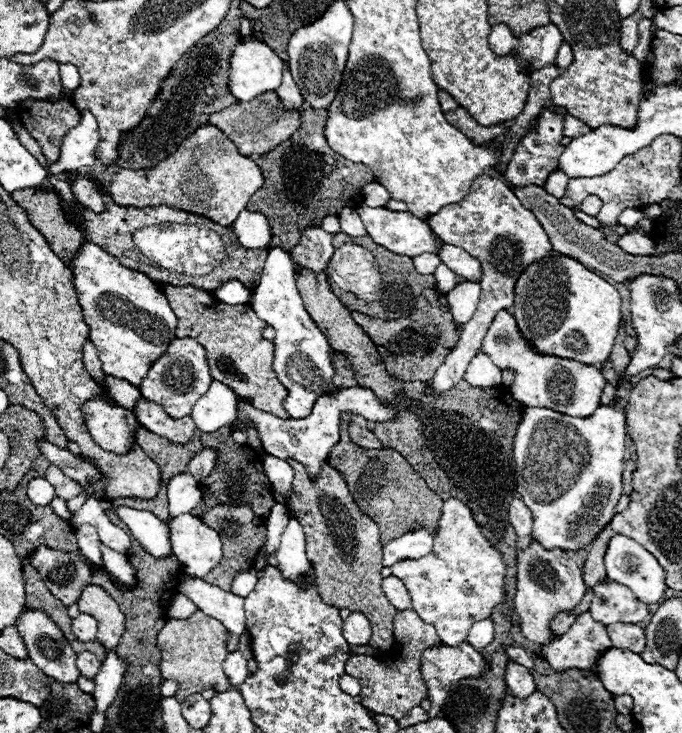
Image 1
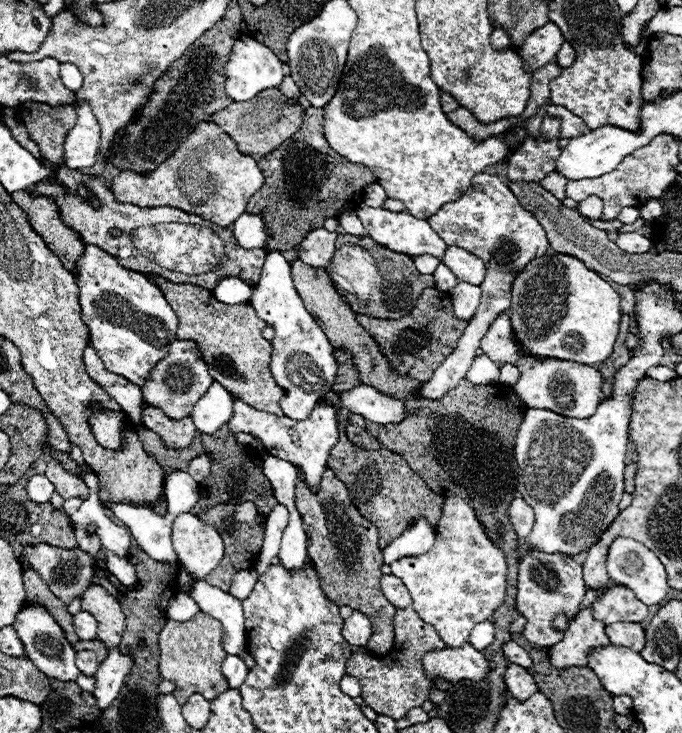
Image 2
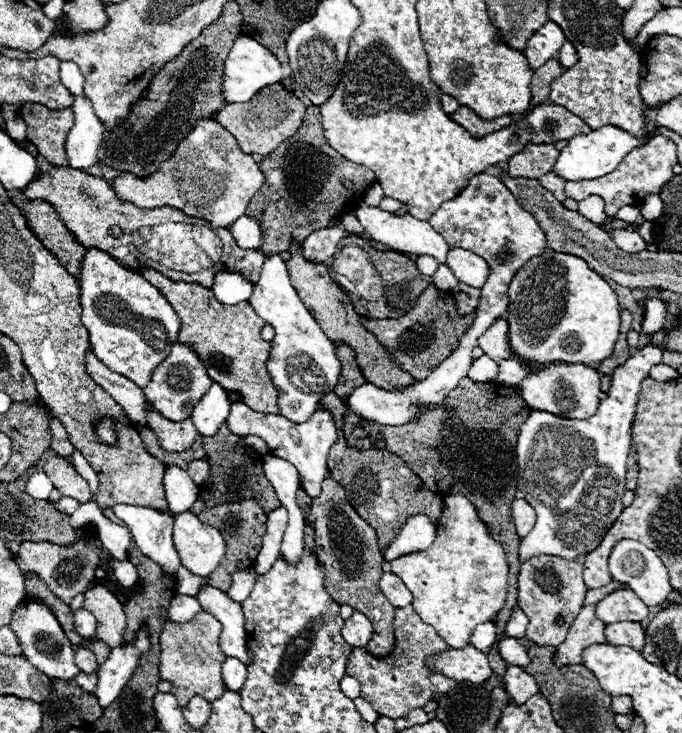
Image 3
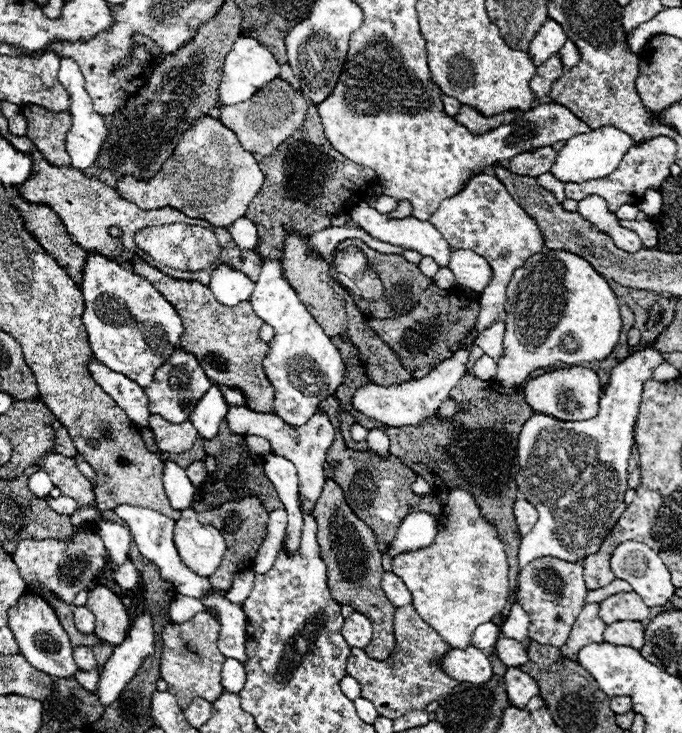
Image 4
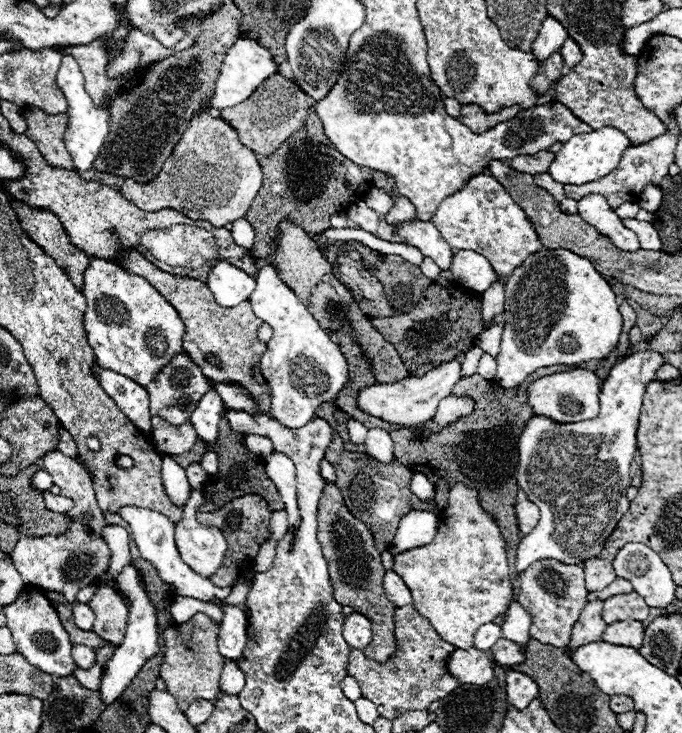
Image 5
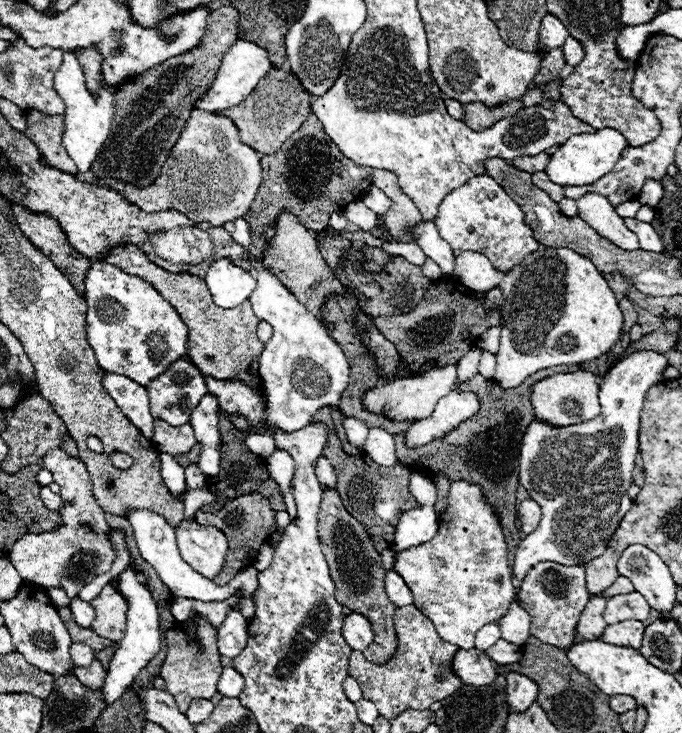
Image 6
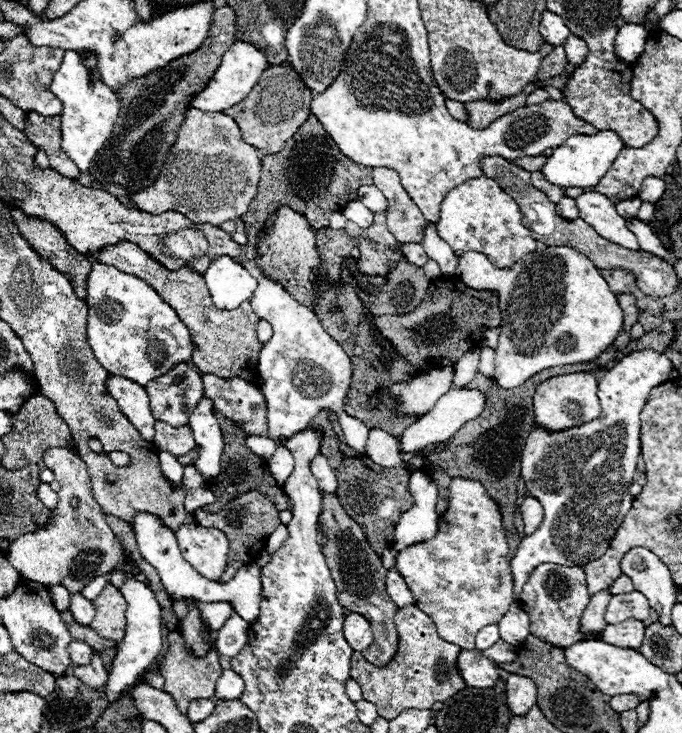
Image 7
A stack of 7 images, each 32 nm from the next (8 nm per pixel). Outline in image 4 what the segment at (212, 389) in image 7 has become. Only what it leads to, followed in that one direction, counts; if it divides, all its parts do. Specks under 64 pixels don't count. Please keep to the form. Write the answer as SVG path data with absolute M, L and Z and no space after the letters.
M218 386L218 388L220 388L220 392L222 392L222 396L226 398L228 406L248 406L246 396L244 396L242 390L238 390L238 388L228 388L228 386Z

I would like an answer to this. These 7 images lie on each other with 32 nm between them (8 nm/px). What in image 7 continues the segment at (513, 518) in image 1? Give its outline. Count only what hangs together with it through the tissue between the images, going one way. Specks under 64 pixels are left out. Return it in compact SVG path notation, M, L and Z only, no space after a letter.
M528 496L524 500L524 504L520 506L520 514L522 514L522 520L524 520L524 526L526 526L526 534L534 534L540 524L542 524L542 518L544 518L544 510L542 510L542 504Z

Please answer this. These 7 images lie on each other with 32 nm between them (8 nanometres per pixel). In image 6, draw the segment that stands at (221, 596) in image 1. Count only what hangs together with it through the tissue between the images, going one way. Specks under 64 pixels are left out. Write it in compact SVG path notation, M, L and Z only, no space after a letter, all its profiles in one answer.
M230 608L224 624L218 628L216 640L218 640L218 652L228 658L238 656L246 646L248 622L242 618L242 614L236 608Z

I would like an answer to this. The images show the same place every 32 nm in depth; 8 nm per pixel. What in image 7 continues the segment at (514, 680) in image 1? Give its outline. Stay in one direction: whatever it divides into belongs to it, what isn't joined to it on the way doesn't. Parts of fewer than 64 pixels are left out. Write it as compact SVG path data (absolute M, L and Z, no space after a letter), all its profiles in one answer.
M506 674L506 702L514 716L526 716L536 704L536 684L518 674Z

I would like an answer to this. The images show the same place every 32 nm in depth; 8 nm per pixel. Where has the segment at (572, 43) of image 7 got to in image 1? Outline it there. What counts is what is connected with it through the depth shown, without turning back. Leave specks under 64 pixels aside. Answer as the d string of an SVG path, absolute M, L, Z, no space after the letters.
M568 42L562 44L562 50L558 50L558 56L556 56L556 66L560 66L562 70L568 68L570 64L574 62L574 52L572 52L572 46Z

